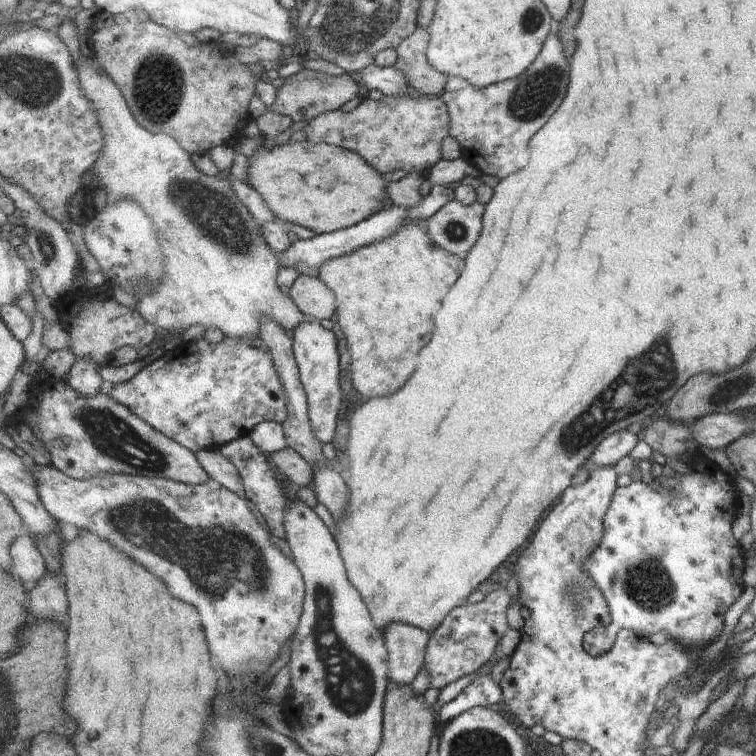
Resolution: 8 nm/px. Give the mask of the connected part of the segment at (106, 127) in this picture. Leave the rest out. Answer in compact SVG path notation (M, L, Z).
M81 54L81 56L79 56L79 64L77 64L79 80L82 82L83 94L86 94L89 102L93 102L93 106L95 110L97 110L99 118L101 118L103 134L106 135L106 145L103 146L101 156L99 156L99 160L96 162L95 167L93 167L88 174L93 178L91 184L89 184L89 188L101 188L101 190L104 190L108 197L107 201L123 202L123 200L133 200L133 202L138 202L143 207L143 210L146 210L147 214L150 214L151 220L154 222L155 232L158 234L159 244L161 244L163 249L163 256L167 258L167 260L165 260L163 284L159 284L157 290L149 290L149 288L141 288L141 290L139 290L139 288L136 289L138 313L142 315L147 322L159 328L159 330L167 330L167 332L172 335L175 333L183 334L187 328L191 328L191 326L197 324L197 326L203 326L203 328L207 330L219 328L222 334L227 336L227 338L260 338L259 334L261 334L261 326L265 318L275 320L275 322L283 326L285 330L289 330L290 334L303 322L309 322L311 320L310 316L303 314L303 311L299 310L295 301L290 296L287 296L287 294L282 291L282 287L279 286L278 274L281 256L275 254L275 251L271 250L271 246L267 244L266 238L263 236L262 221L255 218L255 216L251 214L251 210L237 198L237 194L235 194L235 192L231 190L231 186L229 186L227 177L223 180L223 178L202 174L193 165L193 158L190 158L190 154L179 142L177 142L177 140L175 140L175 138L173 138L173 136L163 133L155 134L146 127L141 126L133 112L129 110L129 104L125 102L125 96L123 96L122 90L119 90L119 86L115 84L115 81L111 79L100 64L95 61L94 58L89 58Z

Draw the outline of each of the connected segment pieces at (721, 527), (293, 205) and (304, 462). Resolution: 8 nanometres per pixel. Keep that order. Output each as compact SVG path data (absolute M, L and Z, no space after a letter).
M697 452L686 462L687 472L676 473L673 476L658 476L654 485L659 484L659 493L652 489L653 484L647 485L645 482L633 481L630 485L619 487L614 494L614 500L610 509L606 514L606 533L603 535L603 542L599 546L599 550L595 550L595 554L587 560L587 574L591 574L591 578L595 580L595 584L599 586L610 606L610 612L613 618L615 628L620 630L633 630L635 634L647 637L647 634L662 631L667 638L679 642L690 650L696 656L700 651L710 643L715 642L717 636L722 630L723 614L729 606L737 600L742 593L743 582L748 574L748 559L741 551L741 546L731 535L731 522L734 519L735 510L739 506L739 500L735 498L737 491L732 479L723 473L719 467L709 459L699 456Z
M259 136L261 147L250 157L247 185L255 190L267 204L270 211L283 223L303 226L317 235L337 232L367 220L381 208L387 207L389 192L382 174L356 152L327 143L311 141L273 144L272 138Z
M287 447L279 452L267 455L274 464L280 476L288 478L301 487L307 486L314 480L312 464L293 447Z

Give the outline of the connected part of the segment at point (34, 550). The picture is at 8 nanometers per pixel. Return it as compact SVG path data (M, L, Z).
M29 533L25 534L25 538L21 538L19 542L15 542L15 546L11 546L11 552L15 562L13 566L15 576L23 582L23 586L27 588L35 586L48 570L44 556L39 552L35 540Z

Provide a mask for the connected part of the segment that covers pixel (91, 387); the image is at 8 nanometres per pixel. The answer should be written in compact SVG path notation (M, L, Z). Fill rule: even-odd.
M91 356L77 357L69 369L65 381L69 382L85 398L91 398L101 392L103 379L98 370L102 365L103 363L95 362Z

